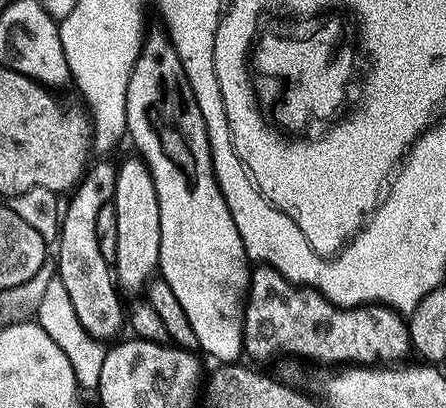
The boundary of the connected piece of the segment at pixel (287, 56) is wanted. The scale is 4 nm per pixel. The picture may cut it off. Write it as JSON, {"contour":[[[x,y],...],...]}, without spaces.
{"contour":[[[264,32],[260,34],[262,45],[259,48],[257,60],[254,65],[262,76],[268,76],[279,80],[281,83],[288,82],[288,87],[280,90],[280,100],[274,111],[275,119],[290,132],[300,132],[304,125],[312,117],[322,120],[332,120],[332,111],[342,110],[346,102],[347,84],[352,81],[348,69],[354,65],[346,56],[332,58],[332,46],[324,34],[309,33],[307,36],[293,36],[288,34],[276,34],[277,32]]]}

